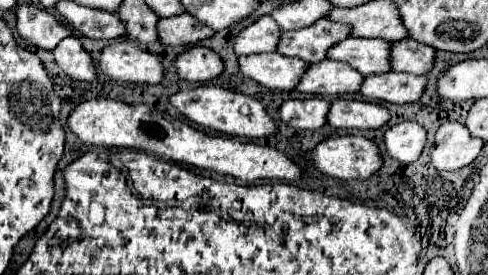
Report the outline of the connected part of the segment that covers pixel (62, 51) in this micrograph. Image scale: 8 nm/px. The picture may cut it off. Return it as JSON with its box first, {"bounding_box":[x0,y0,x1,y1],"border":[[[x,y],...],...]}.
{"bounding_box":[52,35,96,81],"border":[[[70,35],[68,39],[60,41],[60,45],[52,51],[56,57],[56,63],[60,65],[60,69],[78,81],[96,81],[96,67],[94,61],[90,57],[90,53],[82,47],[80,39]]]}

